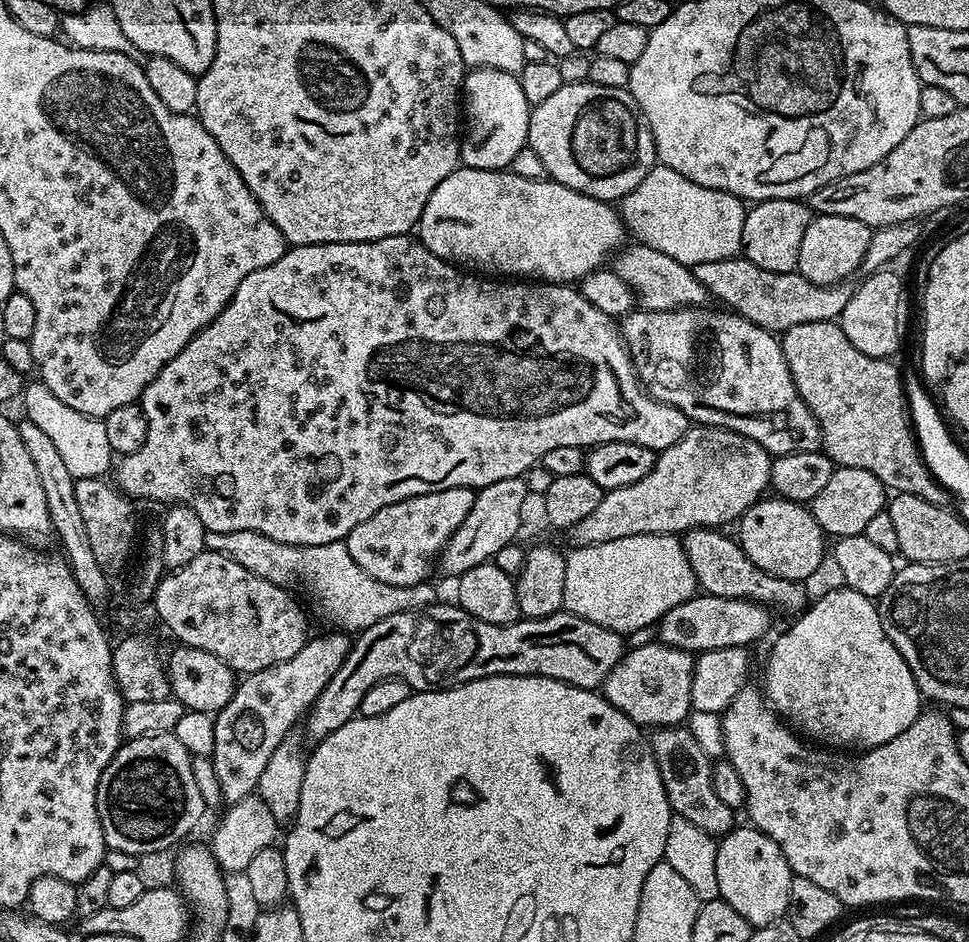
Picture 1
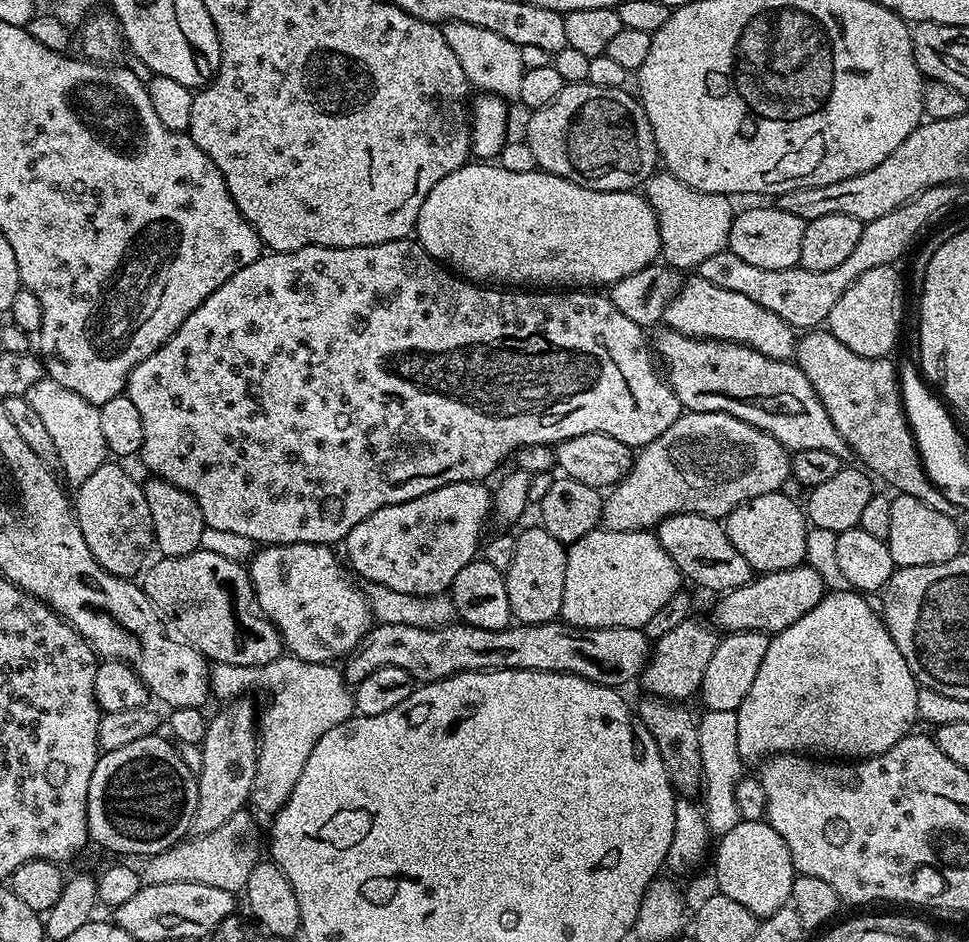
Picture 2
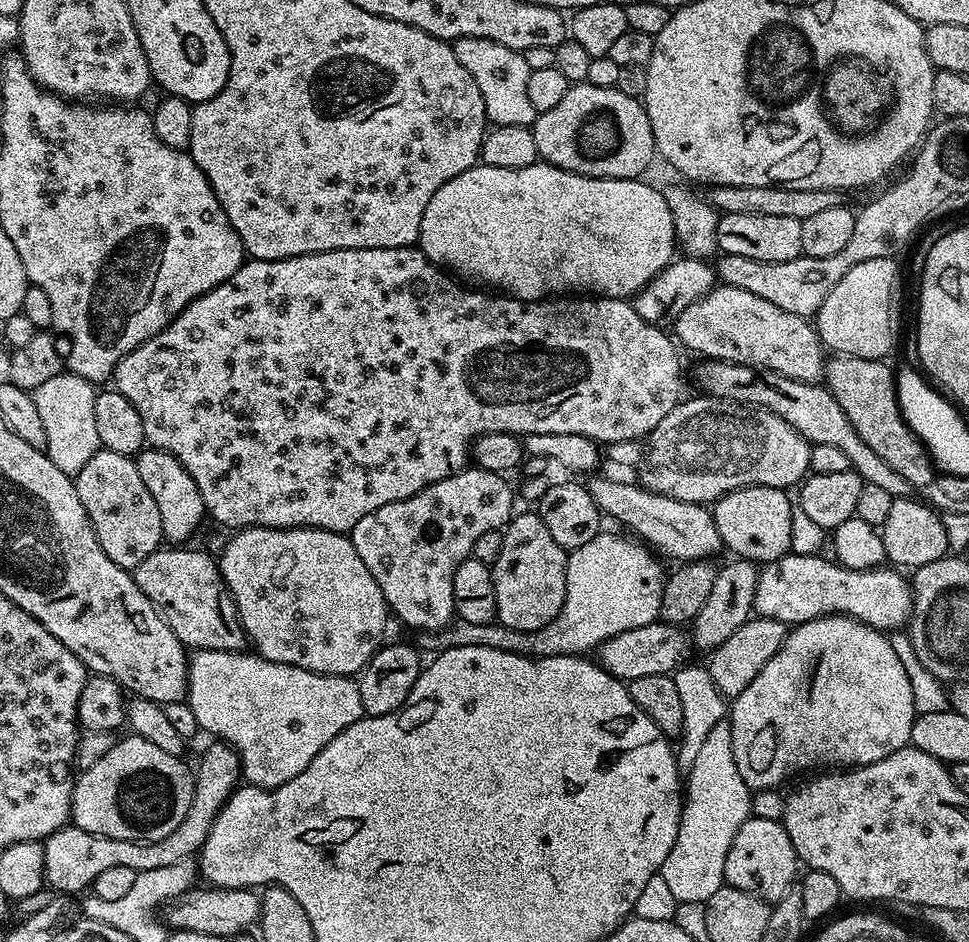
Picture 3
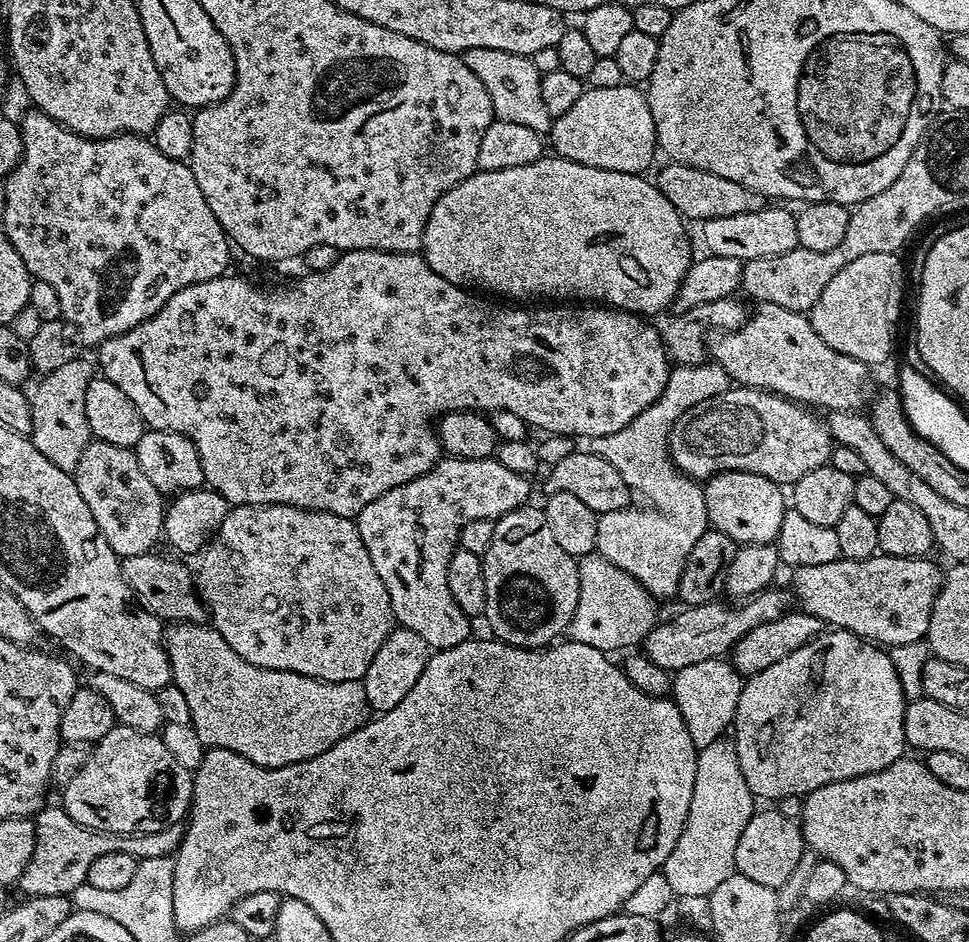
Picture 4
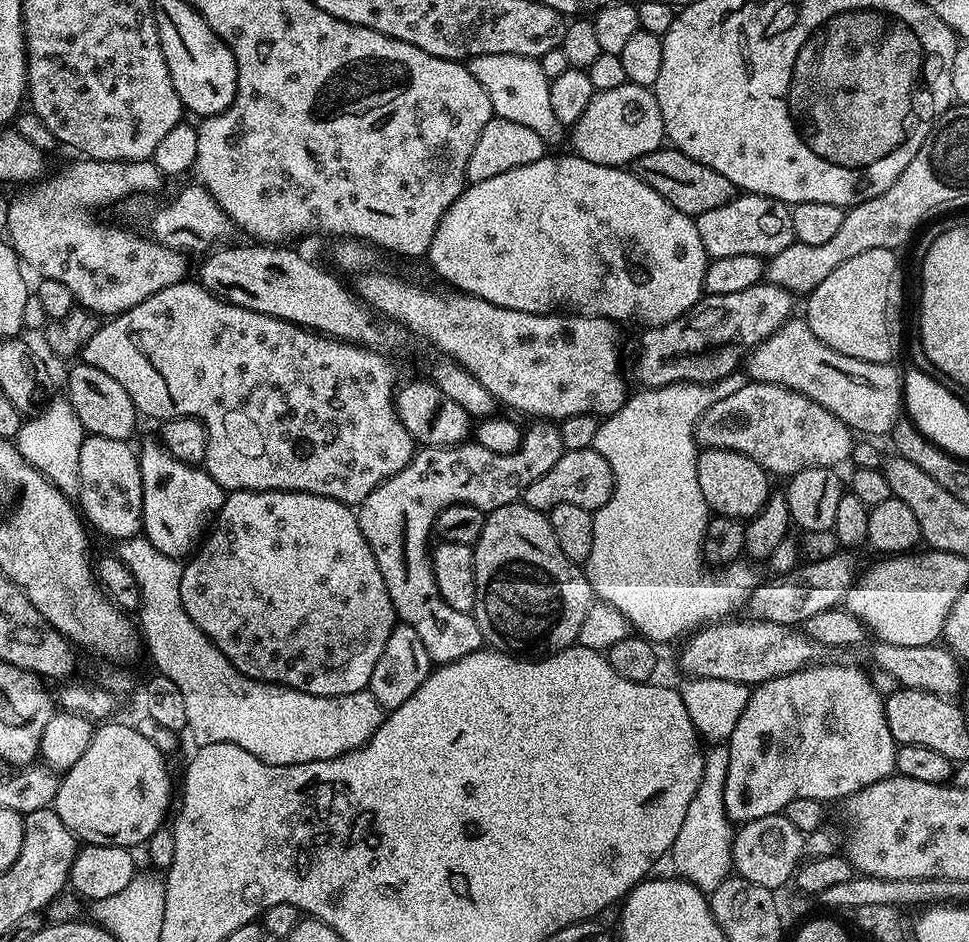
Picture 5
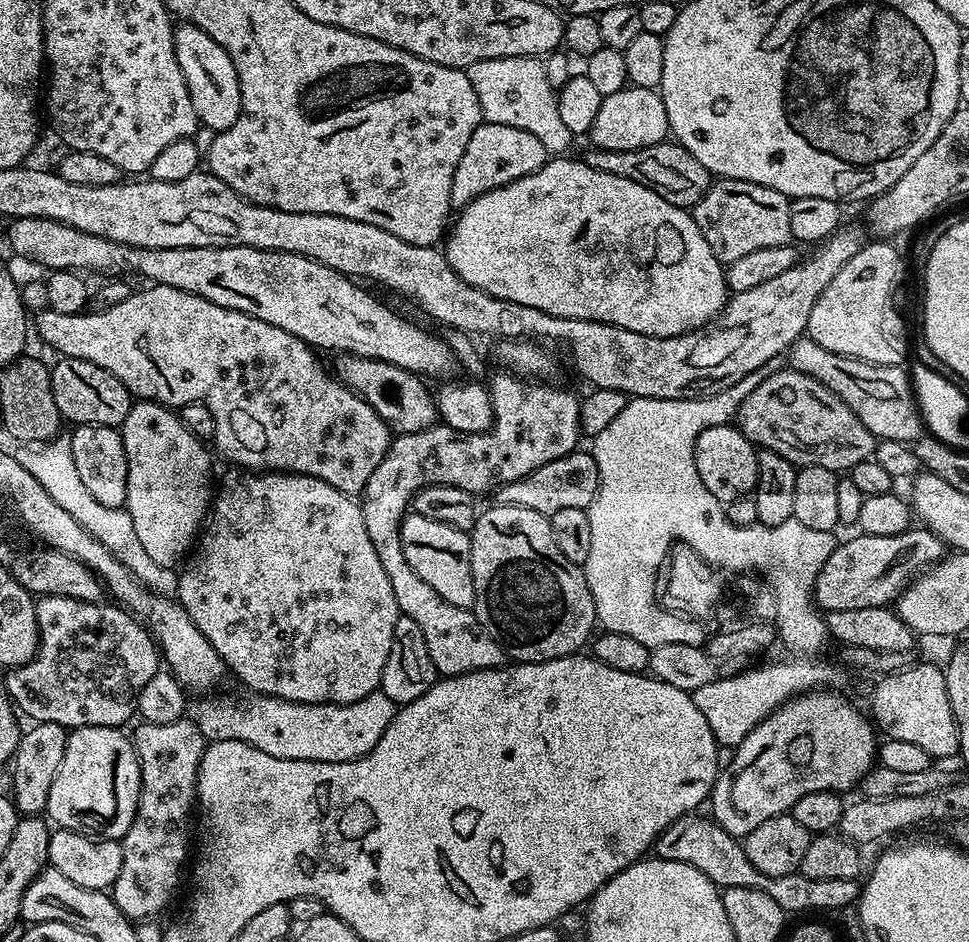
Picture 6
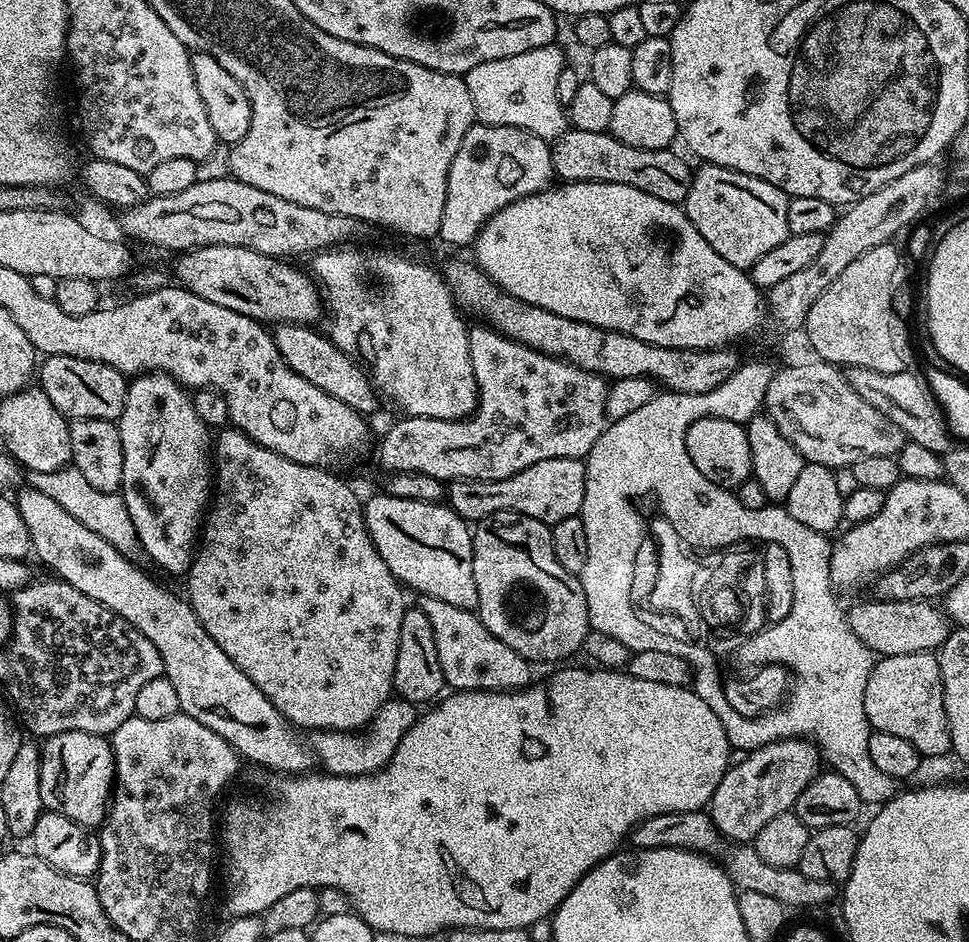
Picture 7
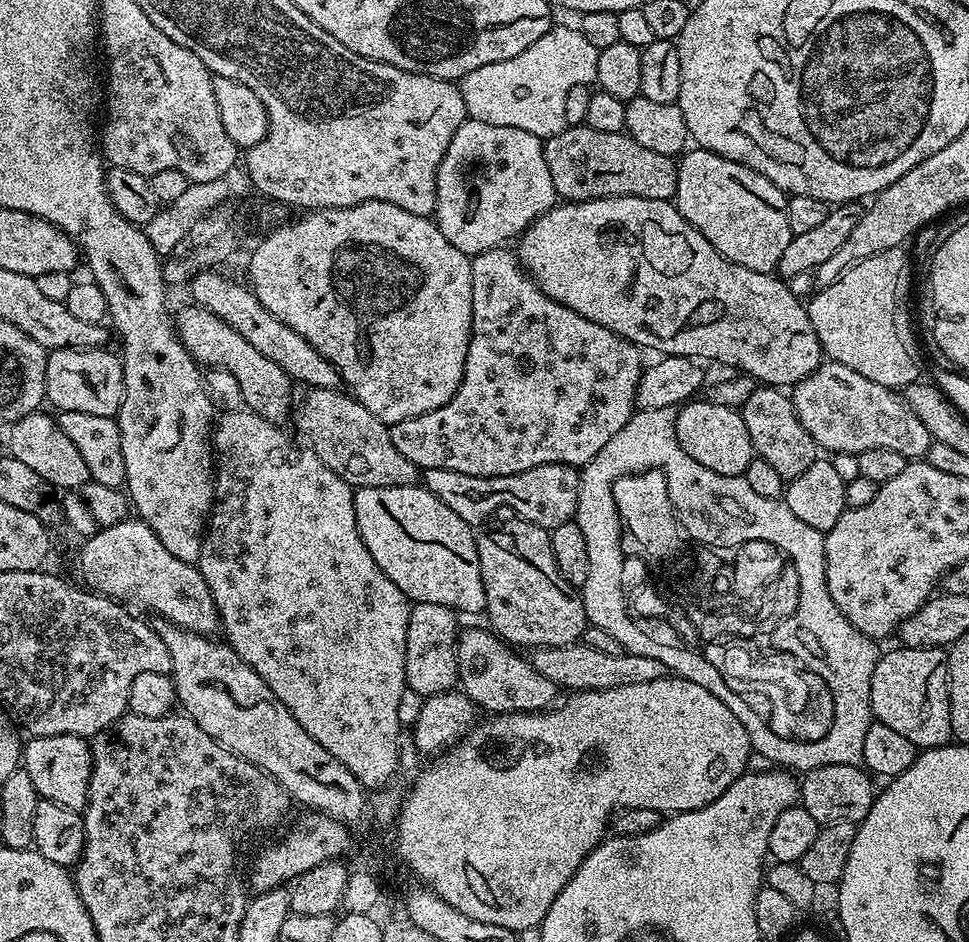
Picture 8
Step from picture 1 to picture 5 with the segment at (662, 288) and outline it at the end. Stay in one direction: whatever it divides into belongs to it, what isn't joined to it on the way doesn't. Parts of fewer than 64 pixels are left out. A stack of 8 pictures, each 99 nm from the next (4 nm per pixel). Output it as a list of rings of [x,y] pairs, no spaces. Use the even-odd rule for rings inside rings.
[[[804,318],[787,320],[776,333],[763,340],[758,347],[753,348],[746,357],[747,375],[755,383],[777,384],[818,402],[818,406],[842,418],[842,422],[846,422],[846,426],[851,428],[853,433],[864,438],[887,437],[896,427],[896,421],[901,419],[902,376],[894,369],[892,364],[875,364],[858,358],[850,358],[846,354],[838,354],[838,350],[826,346],[826,342],[816,337],[814,330],[810,330],[808,321]]]

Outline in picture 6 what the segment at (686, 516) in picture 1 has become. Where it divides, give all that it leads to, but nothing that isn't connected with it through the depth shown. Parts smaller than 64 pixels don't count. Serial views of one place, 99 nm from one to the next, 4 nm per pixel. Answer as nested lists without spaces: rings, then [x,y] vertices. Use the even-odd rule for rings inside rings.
[[[790,366],[786,367],[783,372],[771,374],[770,378],[766,378],[742,402],[734,420],[741,434],[763,451],[782,454],[782,458],[786,458],[797,466],[805,468],[822,466],[837,474],[851,469],[856,463],[869,459],[876,451],[878,443],[877,437],[873,436],[872,432],[862,424],[858,414],[854,414],[854,410],[850,410],[850,406],[846,406],[846,402],[842,402],[842,398],[835,396],[814,377],[795,372]]]

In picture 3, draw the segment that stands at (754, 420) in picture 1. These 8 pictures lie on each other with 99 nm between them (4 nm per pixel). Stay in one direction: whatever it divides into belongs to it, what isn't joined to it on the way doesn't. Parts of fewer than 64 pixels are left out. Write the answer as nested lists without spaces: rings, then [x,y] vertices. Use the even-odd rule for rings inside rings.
[[[705,359],[700,368],[701,393],[717,396],[723,400],[737,400],[740,404],[753,404],[756,408],[768,408],[778,418],[782,418],[802,434],[808,443],[822,446],[835,446],[850,458],[850,469],[864,479],[865,484],[878,486],[895,498],[904,498],[909,495],[910,489],[906,478],[902,474],[890,470],[862,438],[858,438],[858,430],[850,426],[850,418],[842,411],[842,406],[832,397],[827,387],[819,383],[807,384],[794,378],[786,378],[777,372],[763,372],[748,368],[744,364],[731,364],[725,360]]]

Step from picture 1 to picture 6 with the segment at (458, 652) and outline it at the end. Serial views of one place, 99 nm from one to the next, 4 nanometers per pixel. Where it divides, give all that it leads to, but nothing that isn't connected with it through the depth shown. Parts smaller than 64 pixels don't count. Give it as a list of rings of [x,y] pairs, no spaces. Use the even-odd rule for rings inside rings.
[[[913,526],[902,534],[889,536],[855,535],[845,544],[844,541],[837,543],[817,576],[812,594],[816,607],[825,613],[891,605],[921,572],[928,571],[946,555],[946,545],[923,526]]]

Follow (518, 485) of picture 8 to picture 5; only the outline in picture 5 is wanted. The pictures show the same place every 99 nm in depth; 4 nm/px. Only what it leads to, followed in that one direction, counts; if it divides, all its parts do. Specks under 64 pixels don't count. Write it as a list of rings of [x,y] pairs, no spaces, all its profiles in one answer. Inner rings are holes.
[[[590,447],[573,452],[565,450],[558,458],[558,462],[554,462],[554,466],[550,466],[550,470],[542,474],[542,478],[526,486],[522,500],[534,510],[545,514],[559,504],[582,506],[586,511],[595,513],[597,508],[601,508],[608,501],[615,485],[606,458],[602,458],[602,454],[598,454],[595,448]]]

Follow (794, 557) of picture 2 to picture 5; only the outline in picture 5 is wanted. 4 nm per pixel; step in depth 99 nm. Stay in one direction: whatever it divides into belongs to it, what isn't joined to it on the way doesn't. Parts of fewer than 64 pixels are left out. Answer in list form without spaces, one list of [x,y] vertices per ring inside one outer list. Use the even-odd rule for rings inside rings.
[[[705,448],[696,457],[696,469],[698,487],[702,490],[702,498],[706,498],[709,513],[747,522],[759,514],[768,501],[769,473],[758,466],[754,458],[746,458],[746,454],[721,448]]]

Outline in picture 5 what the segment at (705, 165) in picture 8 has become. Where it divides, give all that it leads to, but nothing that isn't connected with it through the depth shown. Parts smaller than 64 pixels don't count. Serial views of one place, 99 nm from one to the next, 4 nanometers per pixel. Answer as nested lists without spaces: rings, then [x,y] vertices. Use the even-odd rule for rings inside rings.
[[[737,195],[728,204],[706,210],[706,214],[695,217],[695,221],[698,238],[702,238],[702,246],[712,258],[734,254],[770,258],[778,254],[778,250],[786,250],[786,246],[796,240],[791,207],[769,196]]]

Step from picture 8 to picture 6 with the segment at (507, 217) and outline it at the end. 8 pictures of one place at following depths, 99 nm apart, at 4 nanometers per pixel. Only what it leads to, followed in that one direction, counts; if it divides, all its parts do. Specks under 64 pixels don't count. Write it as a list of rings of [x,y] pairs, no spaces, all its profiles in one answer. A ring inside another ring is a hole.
[[[482,122],[478,130],[470,134],[470,142],[458,161],[458,170],[454,170],[453,209],[464,208],[474,198],[538,170],[549,158],[550,154],[542,146],[542,142],[534,138],[534,134],[526,134],[526,130],[518,130],[518,126]]]

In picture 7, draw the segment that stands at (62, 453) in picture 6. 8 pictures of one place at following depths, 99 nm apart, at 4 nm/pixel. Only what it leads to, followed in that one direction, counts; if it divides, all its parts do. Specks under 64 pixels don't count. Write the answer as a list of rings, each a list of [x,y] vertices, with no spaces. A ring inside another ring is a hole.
[[[74,466],[59,468],[53,472],[31,473],[30,484],[42,494],[46,494],[46,498],[58,502],[58,506],[62,506],[62,510],[67,510],[73,518],[78,518],[82,526],[87,526],[89,530],[94,530],[94,534],[106,538],[106,542],[110,542],[110,546],[117,548],[122,555],[134,561],[141,559],[138,530],[134,530],[134,522],[130,522],[130,510],[126,510],[126,502],[120,492],[97,490],[90,486],[90,482],[86,482],[82,470]]]

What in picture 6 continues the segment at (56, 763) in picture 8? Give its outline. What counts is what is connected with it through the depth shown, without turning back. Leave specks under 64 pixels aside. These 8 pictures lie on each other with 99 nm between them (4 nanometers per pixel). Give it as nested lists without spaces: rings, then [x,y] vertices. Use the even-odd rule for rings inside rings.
[[[82,726],[69,731],[62,766],[58,766],[54,782],[50,782],[46,809],[47,819],[57,829],[81,832],[83,836],[95,836],[101,840],[120,840],[128,833],[140,801],[140,759],[133,737],[124,731],[123,727],[110,726]]]

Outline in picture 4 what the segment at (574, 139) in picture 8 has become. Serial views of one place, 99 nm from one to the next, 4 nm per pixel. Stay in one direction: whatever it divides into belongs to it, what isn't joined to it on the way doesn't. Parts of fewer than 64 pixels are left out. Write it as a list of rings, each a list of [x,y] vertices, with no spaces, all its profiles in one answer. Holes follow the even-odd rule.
[[[668,162],[665,165],[665,168],[654,176],[654,183],[670,202],[670,206],[674,206],[674,210],[678,210],[678,214],[683,216],[685,221],[734,218],[734,214],[750,214],[766,207],[766,197],[758,190],[750,190],[750,186],[742,186],[742,182],[730,182],[730,178],[722,178],[722,174],[710,174],[706,170],[698,170],[685,164]]]

